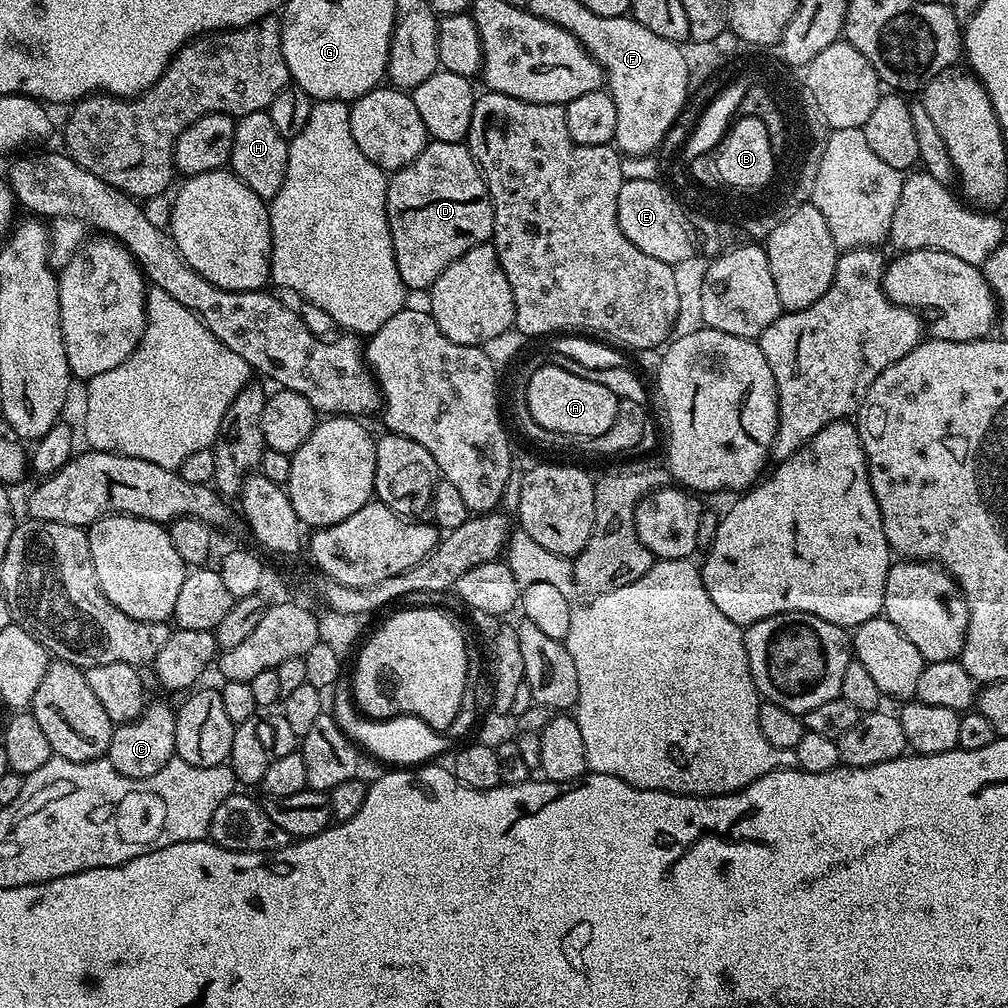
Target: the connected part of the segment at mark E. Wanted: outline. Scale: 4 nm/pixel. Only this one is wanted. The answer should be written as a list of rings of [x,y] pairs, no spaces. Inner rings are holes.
[[[659,179],[624,181],[622,190],[618,190],[618,226],[642,254],[650,254],[650,258],[658,258],[658,262],[680,266],[691,254],[692,246],[694,250],[694,244],[681,213],[660,183]]]

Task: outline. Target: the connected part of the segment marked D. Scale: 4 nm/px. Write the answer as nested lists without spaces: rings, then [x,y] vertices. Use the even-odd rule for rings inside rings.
[[[432,140],[424,147],[422,154],[406,167],[391,173],[386,190],[386,214],[390,226],[390,238],[394,242],[394,262],[398,262],[398,274],[402,274],[405,288],[431,289],[432,283],[466,250],[491,241],[494,230],[494,210],[488,193],[488,183],[480,172],[480,165],[467,143]]]

